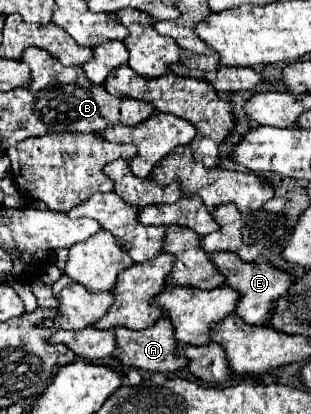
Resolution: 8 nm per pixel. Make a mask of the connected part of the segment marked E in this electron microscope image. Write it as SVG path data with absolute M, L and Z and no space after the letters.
M229 251L213 253L211 259L215 267L225 275L225 283L239 291L241 295L235 313L251 325L267 325L269 313L273 313L273 301L277 301L277 297L285 297L289 285L293 283L293 277L287 271L273 267L271 263L245 263L235 253Z

